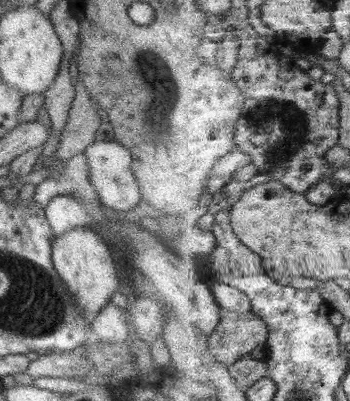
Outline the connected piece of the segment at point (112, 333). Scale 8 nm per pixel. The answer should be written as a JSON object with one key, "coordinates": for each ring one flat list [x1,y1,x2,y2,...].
{"coordinates":[[107,303,91,322,93,332,107,344,120,344,128,338,127,315,123,309]]}

